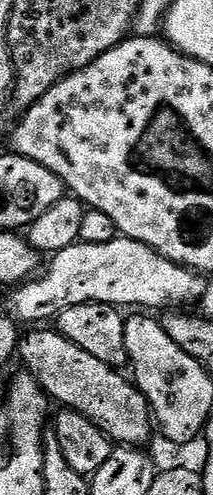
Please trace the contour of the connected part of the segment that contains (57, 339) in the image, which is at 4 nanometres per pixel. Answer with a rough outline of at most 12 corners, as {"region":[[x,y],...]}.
{"region":[[59,332],[25,335],[19,359],[57,405],[116,446],[154,436],[127,375]]}

